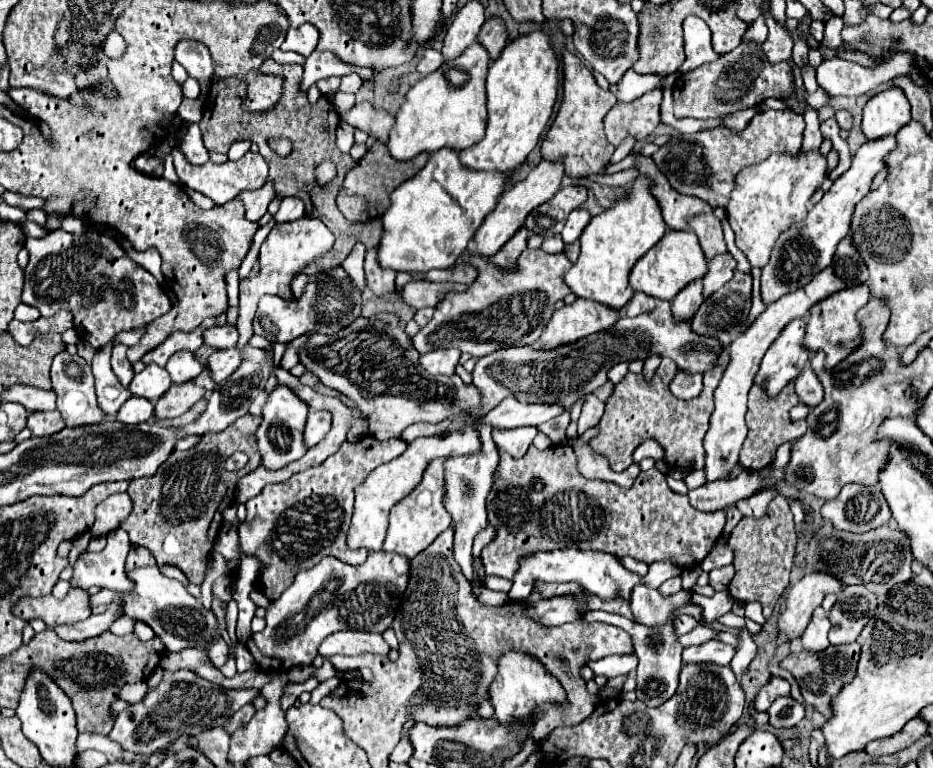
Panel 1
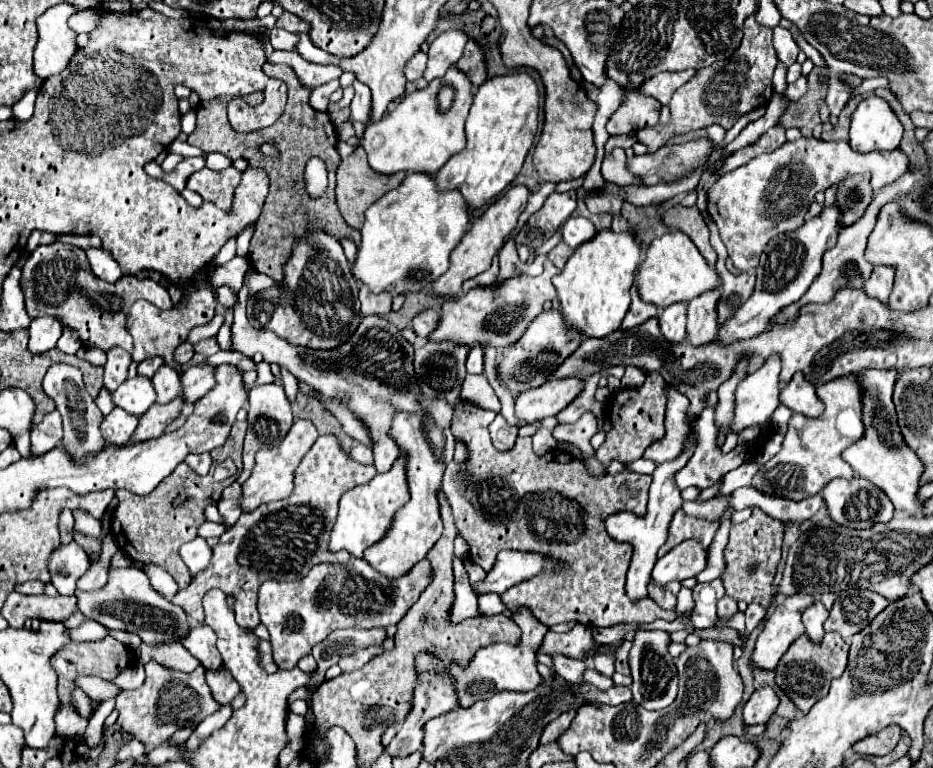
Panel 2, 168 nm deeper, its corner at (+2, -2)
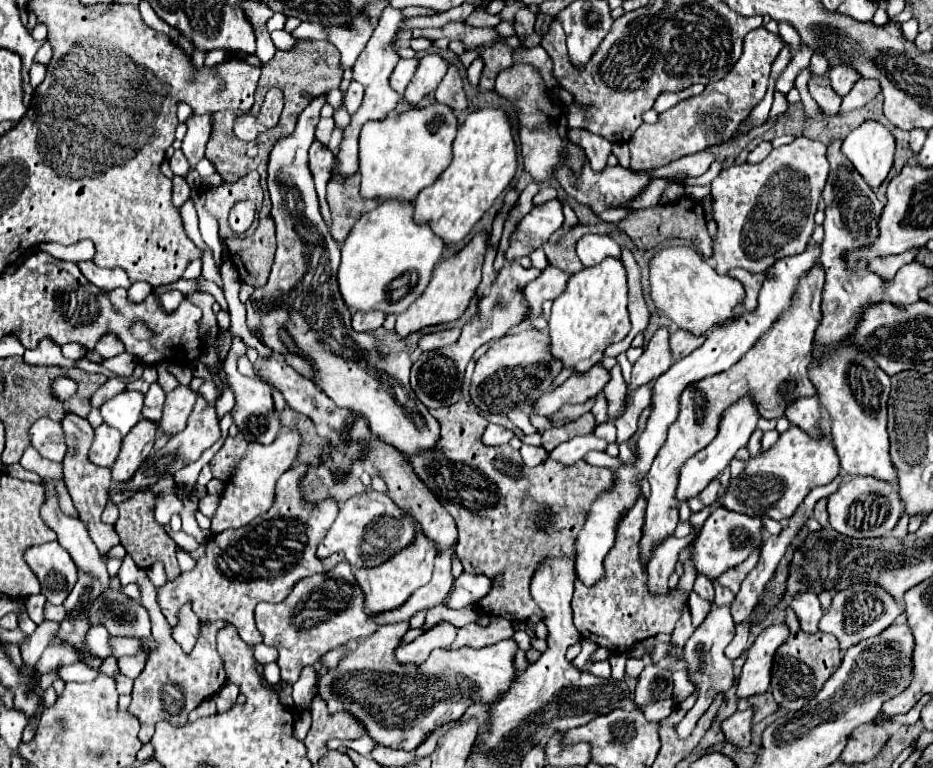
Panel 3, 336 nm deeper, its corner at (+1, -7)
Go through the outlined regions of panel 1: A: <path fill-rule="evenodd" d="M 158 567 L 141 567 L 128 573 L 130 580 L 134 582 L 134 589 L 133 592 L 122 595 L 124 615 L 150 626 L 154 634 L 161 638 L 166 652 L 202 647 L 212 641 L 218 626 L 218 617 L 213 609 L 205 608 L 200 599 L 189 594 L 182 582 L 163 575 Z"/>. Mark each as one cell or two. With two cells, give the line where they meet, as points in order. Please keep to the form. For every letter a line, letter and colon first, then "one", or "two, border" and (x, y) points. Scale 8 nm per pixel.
A: one

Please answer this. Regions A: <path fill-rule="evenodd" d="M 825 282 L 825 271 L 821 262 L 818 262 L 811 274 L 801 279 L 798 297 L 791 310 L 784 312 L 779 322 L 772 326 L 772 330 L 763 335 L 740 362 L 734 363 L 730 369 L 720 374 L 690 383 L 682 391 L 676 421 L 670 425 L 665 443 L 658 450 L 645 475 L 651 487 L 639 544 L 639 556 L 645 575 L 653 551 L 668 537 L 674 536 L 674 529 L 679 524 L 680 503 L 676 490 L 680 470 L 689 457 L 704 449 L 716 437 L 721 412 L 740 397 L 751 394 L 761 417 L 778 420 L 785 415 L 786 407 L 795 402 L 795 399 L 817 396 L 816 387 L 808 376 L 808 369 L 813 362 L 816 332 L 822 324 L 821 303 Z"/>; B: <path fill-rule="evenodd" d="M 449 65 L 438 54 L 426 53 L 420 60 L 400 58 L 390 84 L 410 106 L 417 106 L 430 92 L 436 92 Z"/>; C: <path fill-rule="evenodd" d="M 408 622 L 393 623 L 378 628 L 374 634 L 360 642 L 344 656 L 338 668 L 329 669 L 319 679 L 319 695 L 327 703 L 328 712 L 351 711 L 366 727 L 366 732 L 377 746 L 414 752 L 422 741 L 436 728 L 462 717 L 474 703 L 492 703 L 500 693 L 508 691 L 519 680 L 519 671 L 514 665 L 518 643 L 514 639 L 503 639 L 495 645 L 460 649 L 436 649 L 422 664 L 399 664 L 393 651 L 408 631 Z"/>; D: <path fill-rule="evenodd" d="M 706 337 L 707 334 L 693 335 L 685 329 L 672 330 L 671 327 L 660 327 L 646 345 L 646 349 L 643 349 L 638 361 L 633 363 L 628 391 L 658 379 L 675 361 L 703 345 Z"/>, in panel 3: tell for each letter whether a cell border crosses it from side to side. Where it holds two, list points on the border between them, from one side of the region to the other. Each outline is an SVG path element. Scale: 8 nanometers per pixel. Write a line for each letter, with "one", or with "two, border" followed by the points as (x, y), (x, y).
A: one
B: two, border (419, 60), (415, 73), (402, 96)
C: one
D: two, border (672, 330), (670, 332), (669, 347), (674, 361)

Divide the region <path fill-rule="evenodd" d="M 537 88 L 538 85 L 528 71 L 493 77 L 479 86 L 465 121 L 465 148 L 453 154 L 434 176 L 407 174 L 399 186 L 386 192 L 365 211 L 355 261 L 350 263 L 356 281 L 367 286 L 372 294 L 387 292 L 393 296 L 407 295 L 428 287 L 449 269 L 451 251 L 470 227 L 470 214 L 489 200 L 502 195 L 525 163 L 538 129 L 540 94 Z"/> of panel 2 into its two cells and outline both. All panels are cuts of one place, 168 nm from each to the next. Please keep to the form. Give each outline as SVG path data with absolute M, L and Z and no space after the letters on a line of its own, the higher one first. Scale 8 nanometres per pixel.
M528 71L493 77L479 86L465 121L466 146L434 174L437 190L462 193L472 213L510 187L537 134L540 102L537 88Z
M423 173L407 174L399 186L386 192L365 211L355 261L350 263L353 277L367 286L372 294L387 292L394 296L421 291L449 269L451 251L470 227L470 214L462 193L457 190L437 190L434 176Z

